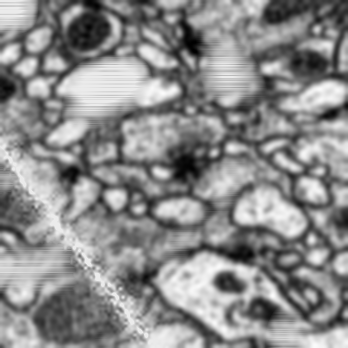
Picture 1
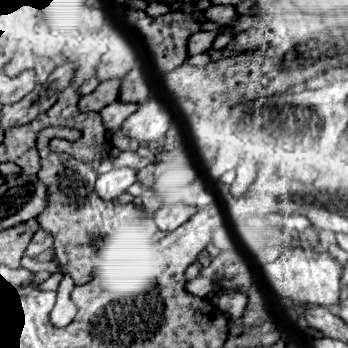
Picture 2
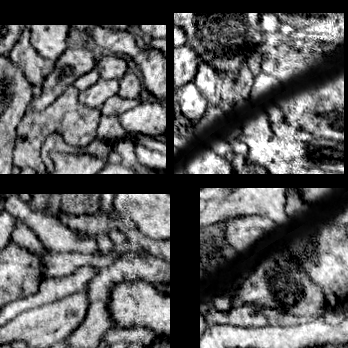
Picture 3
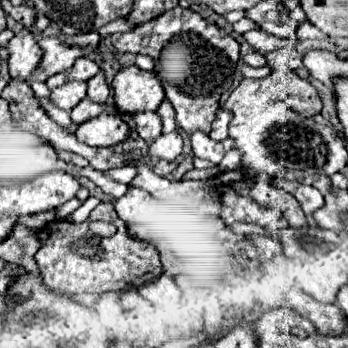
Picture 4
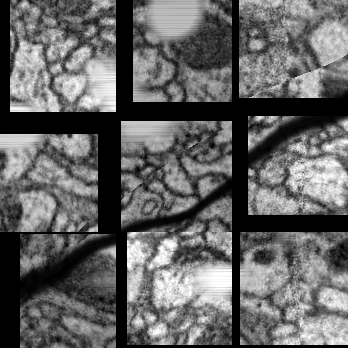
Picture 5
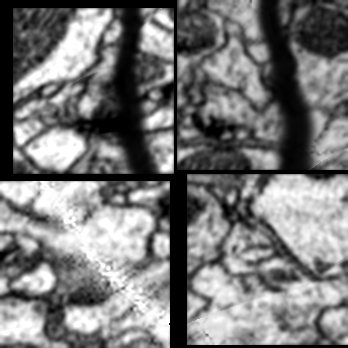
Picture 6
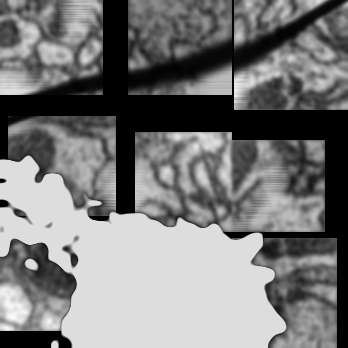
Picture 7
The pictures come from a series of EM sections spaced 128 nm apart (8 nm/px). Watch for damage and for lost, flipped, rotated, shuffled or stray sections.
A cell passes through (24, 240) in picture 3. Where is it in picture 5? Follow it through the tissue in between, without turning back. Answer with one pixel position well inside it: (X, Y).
(193, 231)

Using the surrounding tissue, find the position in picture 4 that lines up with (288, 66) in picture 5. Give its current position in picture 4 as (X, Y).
(289, 100)

